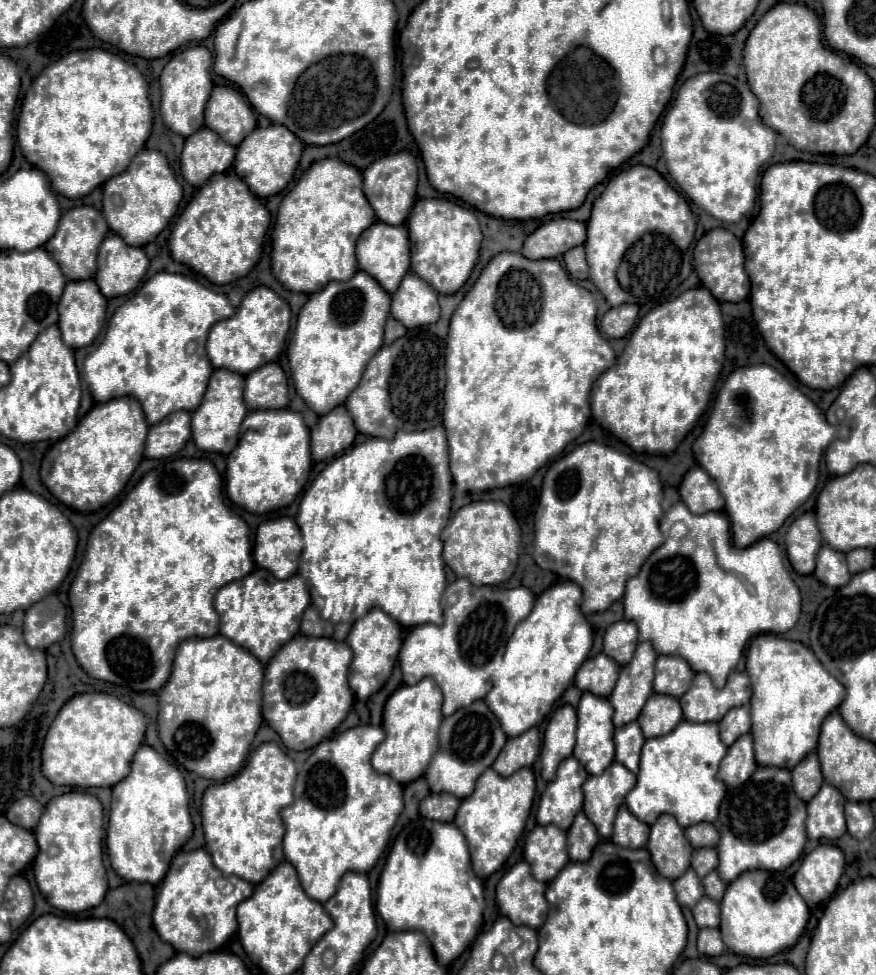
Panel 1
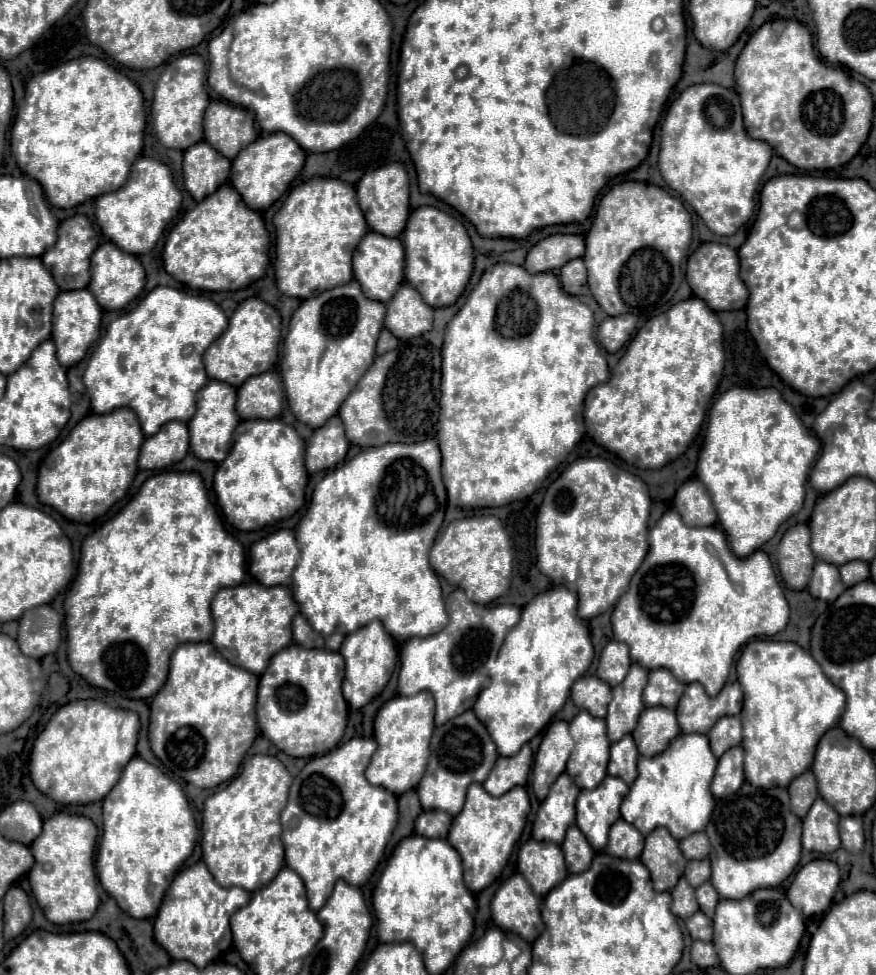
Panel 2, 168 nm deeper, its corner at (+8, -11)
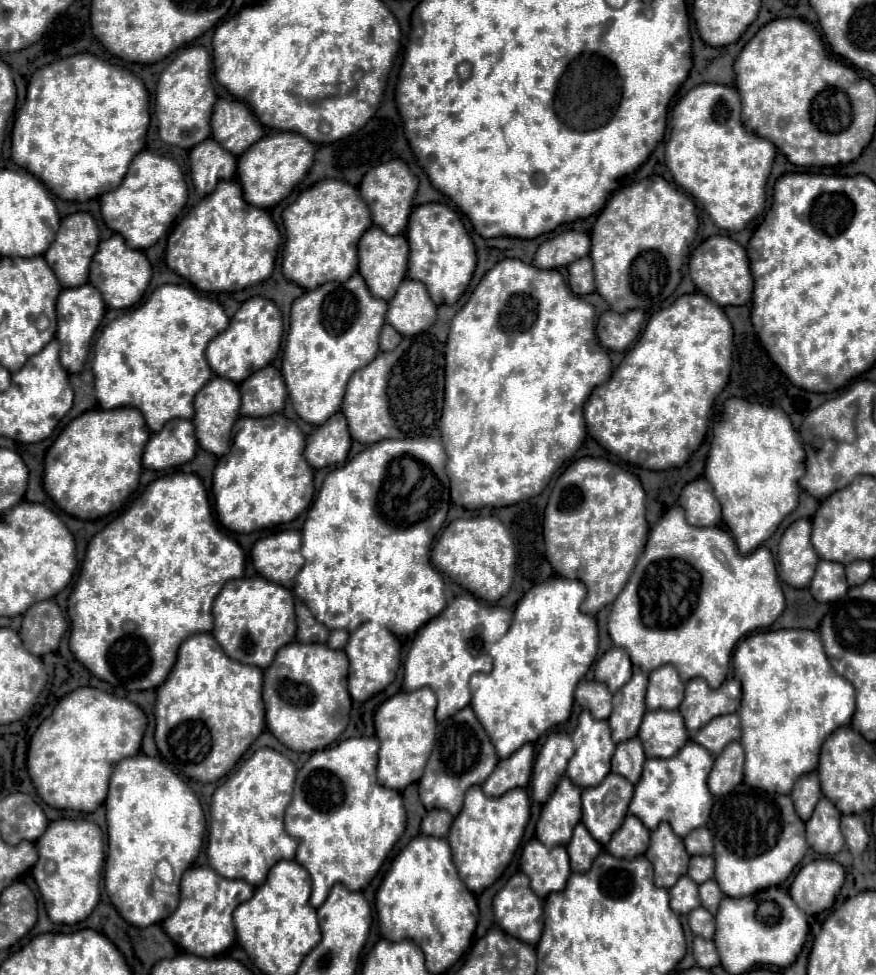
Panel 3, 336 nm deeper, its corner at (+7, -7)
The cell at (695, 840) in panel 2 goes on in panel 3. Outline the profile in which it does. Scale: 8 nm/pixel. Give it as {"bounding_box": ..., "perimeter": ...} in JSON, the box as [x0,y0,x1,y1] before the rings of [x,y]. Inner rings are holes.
{"bounding_box":[683,827,713,855],"perimeter":[[[699,827],[691,831],[683,841],[685,841],[685,849],[689,855],[711,855],[713,853],[713,839],[707,827]]]}

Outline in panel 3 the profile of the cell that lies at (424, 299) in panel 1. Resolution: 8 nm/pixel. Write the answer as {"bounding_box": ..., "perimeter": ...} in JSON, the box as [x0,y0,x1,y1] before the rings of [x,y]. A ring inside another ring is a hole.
{"bounding_box":[387,279,437,335],"perimeter":[[[403,279],[395,297],[389,301],[387,323],[401,335],[427,331],[437,319],[437,305],[427,295],[427,287],[415,279]]]}

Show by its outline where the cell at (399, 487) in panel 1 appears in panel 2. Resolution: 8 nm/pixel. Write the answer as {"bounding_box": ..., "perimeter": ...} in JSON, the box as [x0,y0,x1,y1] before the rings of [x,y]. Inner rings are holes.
{"bounding_box":[290,439,448,639],"perimeter":[[[426,439],[420,443],[386,443],[380,447],[368,447],[368,451],[360,451],[356,457],[352,457],[350,461],[342,463],[340,467],[328,471],[324,475],[324,479],[314,487],[314,493],[310,497],[308,509],[304,513],[304,517],[300,519],[297,527],[291,530],[298,539],[300,547],[300,563],[292,573],[292,581],[290,585],[294,593],[296,603],[300,605],[302,615],[310,621],[310,625],[322,633],[322,635],[332,635],[334,631],[338,633],[352,633],[358,627],[364,627],[366,623],[378,619],[382,621],[382,625],[386,627],[386,631],[394,637],[394,639],[410,639],[410,637],[426,637],[426,635],[434,635],[438,631],[442,631],[442,627],[446,627],[448,623],[448,615],[444,609],[444,599],[442,599],[442,589],[440,589],[440,581],[436,571],[430,567],[428,563],[428,553],[430,547],[438,535],[438,529],[444,521],[444,511],[446,511],[446,489],[442,483],[442,475],[440,475],[440,451],[438,451],[438,443],[436,439]]]}

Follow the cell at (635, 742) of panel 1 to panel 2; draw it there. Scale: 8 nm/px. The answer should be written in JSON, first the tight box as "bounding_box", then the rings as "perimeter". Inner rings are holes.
{"bounding_box":[608,735,638,785],"perimeter":[[[624,735],[618,743],[610,747],[608,775],[620,777],[624,783],[632,785],[632,781],[636,779],[636,761],[638,761],[636,743],[632,735]]]}

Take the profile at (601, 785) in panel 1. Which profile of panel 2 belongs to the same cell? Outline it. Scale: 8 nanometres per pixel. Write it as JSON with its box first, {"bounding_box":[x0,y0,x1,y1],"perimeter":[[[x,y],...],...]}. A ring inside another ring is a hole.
{"bounding_box":[576,775,628,851],"perimeter":[[[608,775],[596,789],[580,791],[576,803],[576,825],[596,851],[604,851],[608,829],[620,817],[620,803],[628,793],[628,785]]]}

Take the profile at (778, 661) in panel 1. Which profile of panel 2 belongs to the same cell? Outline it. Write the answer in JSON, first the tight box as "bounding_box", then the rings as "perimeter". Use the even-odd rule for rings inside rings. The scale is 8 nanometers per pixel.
{"bounding_box":[738,639,846,787],"perimeter":[[[756,639],[750,641],[738,663],[738,683],[744,693],[744,709],[742,709],[742,725],[744,725],[744,773],[746,781],[754,787],[788,787],[790,781],[802,771],[806,771],[812,765],[814,749],[820,737],[838,723],[846,695],[842,689],[832,685],[818,663],[812,659],[810,651],[802,649],[796,643],[790,641],[770,641],[770,639]]]}

